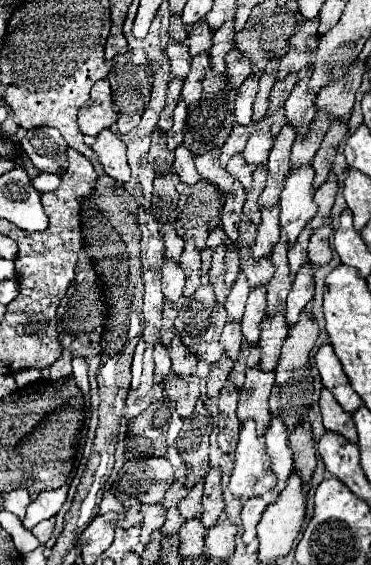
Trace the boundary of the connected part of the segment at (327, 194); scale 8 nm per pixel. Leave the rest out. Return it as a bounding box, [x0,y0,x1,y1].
[309,180,337,230]

